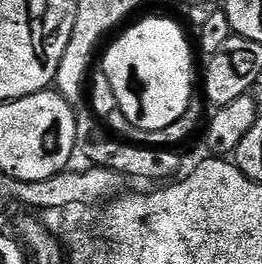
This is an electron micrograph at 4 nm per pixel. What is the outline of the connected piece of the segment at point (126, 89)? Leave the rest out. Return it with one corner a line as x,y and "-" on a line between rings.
145,18
130,30
124,30
116,35
118,38
105,50
105,59
99,62
100,69
104,70
115,92
120,117
125,117
133,125
134,131
155,132
159,128
167,128
167,124
175,124
175,120
187,112
189,103
194,101
193,50
180,24
169,18

